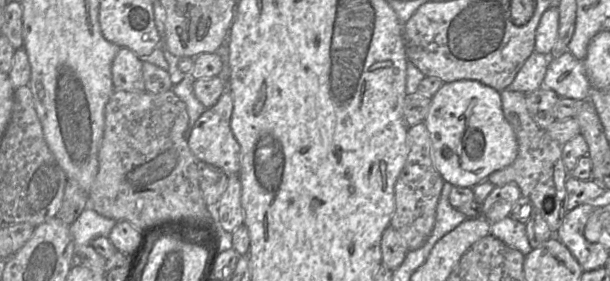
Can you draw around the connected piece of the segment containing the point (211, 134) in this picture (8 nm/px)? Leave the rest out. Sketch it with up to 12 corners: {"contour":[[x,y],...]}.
{"contour":[[226,91],[188,133],[200,161],[228,176],[240,171]]}

